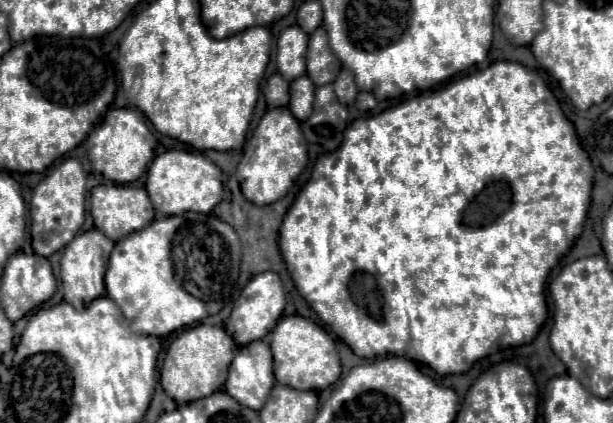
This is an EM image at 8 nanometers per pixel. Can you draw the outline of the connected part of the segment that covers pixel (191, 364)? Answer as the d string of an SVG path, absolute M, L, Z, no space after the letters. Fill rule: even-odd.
M208 323L188 327L168 347L164 365L160 369L160 383L178 405L204 399L214 391L220 391L220 387L224 387L224 379L228 375L232 357L234 357L234 343L232 337L224 331L224 327Z

